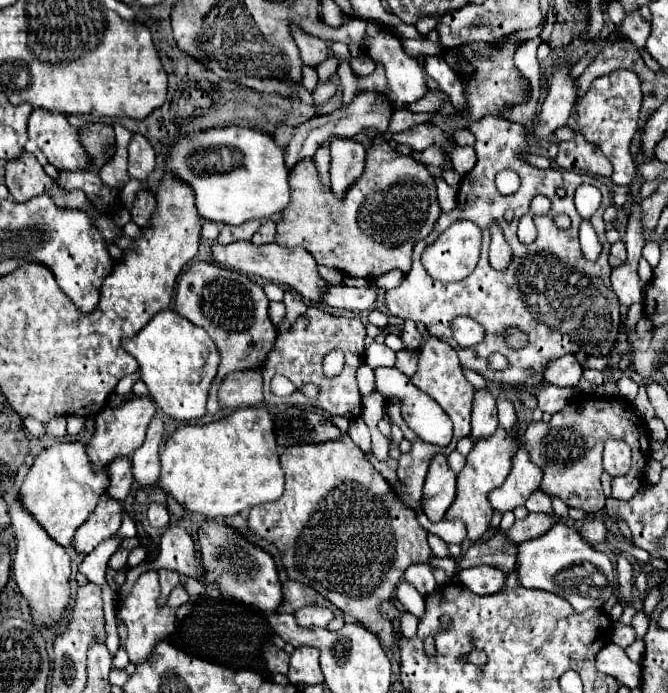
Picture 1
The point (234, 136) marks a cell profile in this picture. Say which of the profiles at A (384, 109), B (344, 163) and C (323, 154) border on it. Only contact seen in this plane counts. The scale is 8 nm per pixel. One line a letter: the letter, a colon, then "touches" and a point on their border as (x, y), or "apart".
A: touches (284, 159)
B: apart
C: apart

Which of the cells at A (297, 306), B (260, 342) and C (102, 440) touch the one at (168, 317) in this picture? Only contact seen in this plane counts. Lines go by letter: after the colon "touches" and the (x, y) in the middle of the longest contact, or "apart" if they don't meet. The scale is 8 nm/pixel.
A: apart
B: touches (211, 341)
C: touches (155, 402)

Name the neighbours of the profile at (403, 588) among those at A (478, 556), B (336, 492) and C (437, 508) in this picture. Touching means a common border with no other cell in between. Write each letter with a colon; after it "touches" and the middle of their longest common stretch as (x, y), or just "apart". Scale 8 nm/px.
A: apart
B: touches (396, 587)
C: apart

